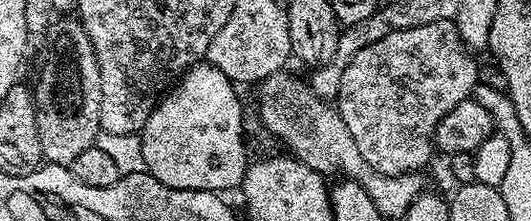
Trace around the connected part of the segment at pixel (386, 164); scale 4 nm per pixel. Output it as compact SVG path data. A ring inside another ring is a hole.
M454 20L393 29L353 55L341 75L337 108L341 119L345 119L345 127L349 127L349 135L353 135L353 143L357 143L357 151L361 151L361 159L365 159L369 167L390 177L426 170L431 153L436 152L437 123L441 123L453 107L468 100L480 84L479 65L471 61L470 56Z

